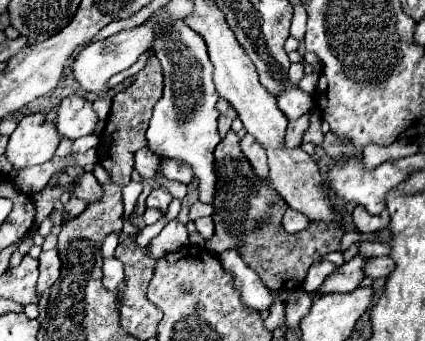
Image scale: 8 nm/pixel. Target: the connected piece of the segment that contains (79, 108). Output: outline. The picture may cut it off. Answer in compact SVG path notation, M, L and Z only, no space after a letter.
M75 93L65 97L59 107L57 115L57 131L67 139L77 139L83 135L95 133L97 127L97 113L83 95Z

